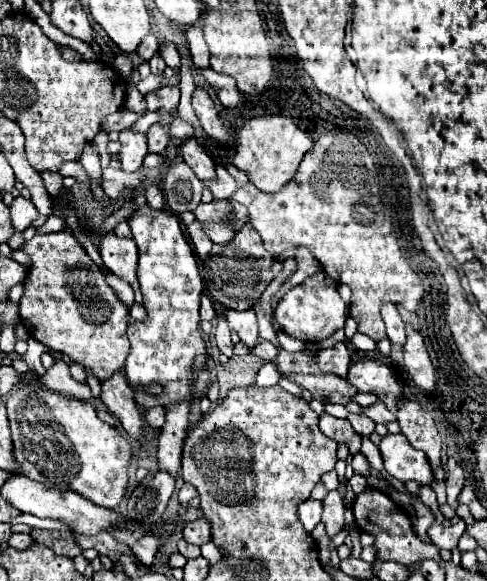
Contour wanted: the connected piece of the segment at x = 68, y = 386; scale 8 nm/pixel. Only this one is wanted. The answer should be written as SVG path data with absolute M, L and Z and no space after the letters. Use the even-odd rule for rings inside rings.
M59 361L55 363L51 369L47 369L45 375L39 375L37 379L31 377L29 373L21 379L23 383L31 383L31 381L39 381L43 387L55 391L55 393L61 393L61 395L67 395L67 397L75 397L75 399L81 399L81 401L87 401L91 397L91 389L87 383L77 383L75 379L71 379L69 375L69 365Z

